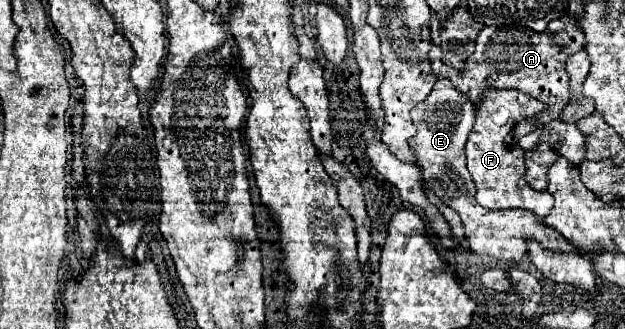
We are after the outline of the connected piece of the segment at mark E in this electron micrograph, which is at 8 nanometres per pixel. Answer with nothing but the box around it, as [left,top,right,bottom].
[410,79,578,261]

